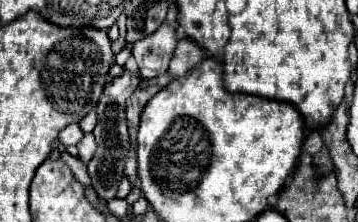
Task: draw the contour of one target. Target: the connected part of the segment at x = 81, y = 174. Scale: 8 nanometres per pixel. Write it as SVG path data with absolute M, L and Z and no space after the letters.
M62 153L62 161L72 169L72 173L74 173L74 177L84 185L84 187L88 187L90 185L90 177L88 177L88 171L86 171L86 165L80 161L80 159L76 159L76 157L72 157L72 155L68 155L68 153Z

